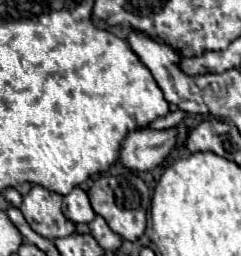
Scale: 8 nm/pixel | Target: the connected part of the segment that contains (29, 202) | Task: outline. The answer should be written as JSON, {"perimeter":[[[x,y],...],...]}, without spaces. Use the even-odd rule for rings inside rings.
{"perimeter":[[[33,186],[23,198],[21,212],[37,234],[49,240],[69,236],[75,232],[75,224],[65,218],[61,200],[63,196],[59,196],[57,192],[51,192],[43,186]]]}

